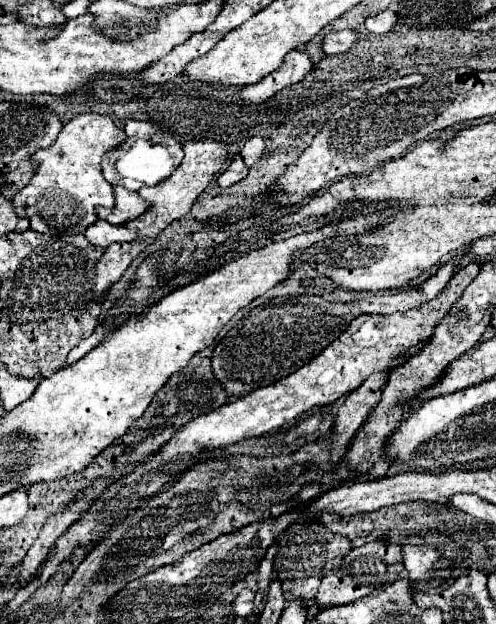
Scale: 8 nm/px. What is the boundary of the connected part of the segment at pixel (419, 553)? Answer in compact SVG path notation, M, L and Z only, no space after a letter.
M405 546L403 564L409 580L427 580L435 558L439 558L439 552L433 546Z

